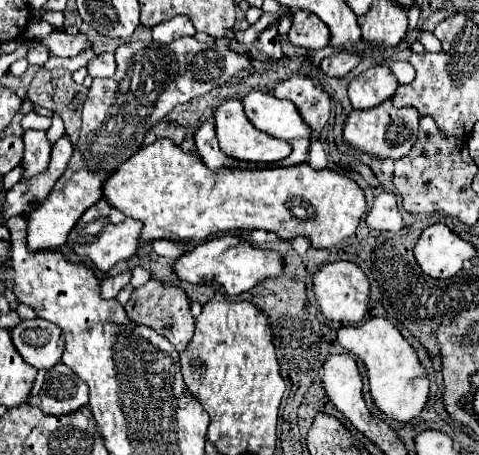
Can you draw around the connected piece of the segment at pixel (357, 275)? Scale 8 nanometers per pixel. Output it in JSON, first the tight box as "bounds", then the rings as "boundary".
{"bounds":[313,262,371,324],"boundary":[[[333,262],[333,264],[325,264],[315,276],[313,276],[313,290],[317,296],[317,302],[323,310],[323,314],[329,320],[339,320],[339,322],[351,322],[357,324],[363,320],[363,316],[367,314],[367,304],[371,298],[371,290],[369,290],[369,278],[365,276],[365,272],[353,264],[353,262]]]}

